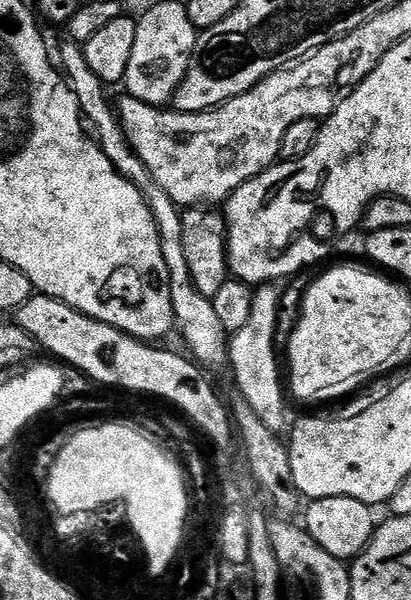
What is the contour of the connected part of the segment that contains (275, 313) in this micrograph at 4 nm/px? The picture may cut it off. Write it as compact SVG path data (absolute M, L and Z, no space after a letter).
M271 283L255 289L249 323L229 337L229 369L235 372L235 381L239 384L238 396L247 401L253 411L257 411L265 427L282 434L288 421L287 405L283 402L285 385L279 382L279 361L275 358L275 332L279 329L279 293L275 289L278 288Z

